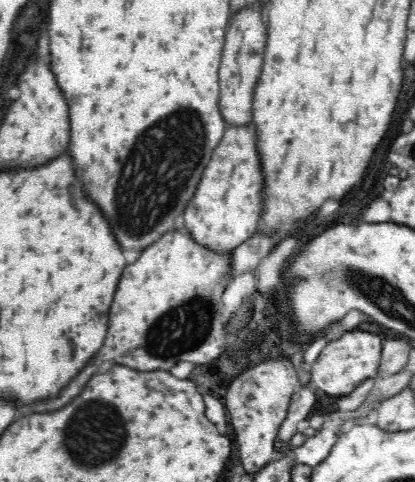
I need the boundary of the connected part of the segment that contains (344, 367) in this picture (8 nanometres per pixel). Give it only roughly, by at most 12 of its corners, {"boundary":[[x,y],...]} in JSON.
{"boundary":[[346,332],[312,363],[312,385],[350,394],[378,372],[382,338]]}

